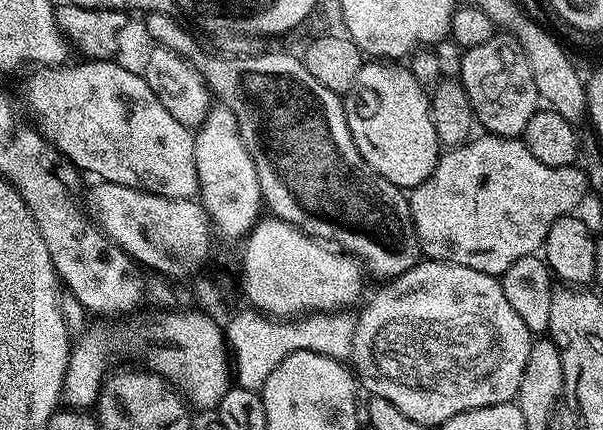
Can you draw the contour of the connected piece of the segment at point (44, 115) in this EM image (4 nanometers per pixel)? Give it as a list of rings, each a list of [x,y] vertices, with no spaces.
[[[90,59],[80,60],[80,65],[74,67],[73,71],[77,77],[65,87],[59,83],[55,86],[51,85],[43,90],[39,90],[41,84],[47,77],[48,70],[43,67],[36,68],[35,73],[27,81],[27,105],[29,110],[30,120],[33,122],[36,129],[63,154],[68,157],[72,163],[75,164],[76,169],[86,171],[88,169],[91,173],[96,173],[96,178],[99,181],[112,181],[113,183],[121,183],[125,187],[133,187],[140,189],[146,193],[153,195],[165,195],[173,199],[191,199],[199,192],[199,180],[197,179],[197,167],[195,166],[195,133],[190,128],[183,126],[173,117],[169,115],[169,111],[161,105],[161,101],[157,99],[153,91],[150,90],[149,84],[146,82],[142,72],[135,72],[121,67],[115,59],[109,61],[92,61]]]

